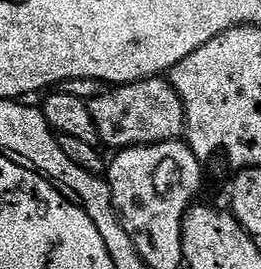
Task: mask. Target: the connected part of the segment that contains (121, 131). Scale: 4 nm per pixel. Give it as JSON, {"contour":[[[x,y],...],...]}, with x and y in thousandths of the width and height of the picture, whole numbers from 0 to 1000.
{"contour":[[[636,283],[575,286],[552,301],[513,301],[490,316],[444,316],[406,335],[383,361],[333,375],[372,457],[383,528],[425,561],[490,554],[513,539],[582,539],[621,524],[678,524],[705,506],[716,476],[709,398]]]}

